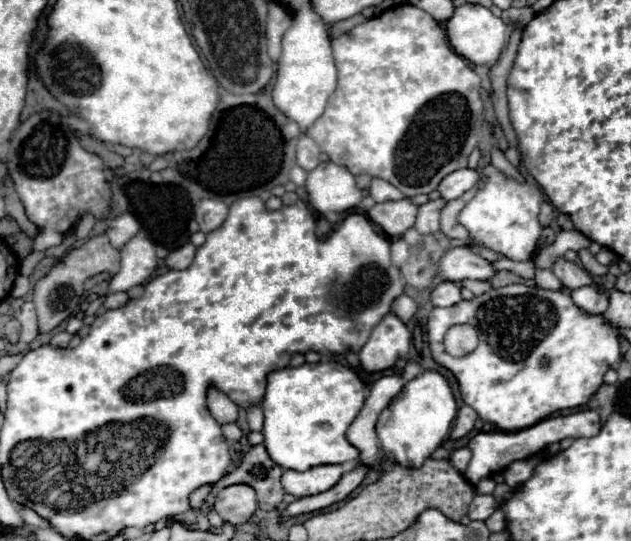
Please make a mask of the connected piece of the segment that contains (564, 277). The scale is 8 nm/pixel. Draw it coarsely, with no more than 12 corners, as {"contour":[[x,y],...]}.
{"contour":[[558,257],[554,275],[566,289],[594,283],[586,269]]}

